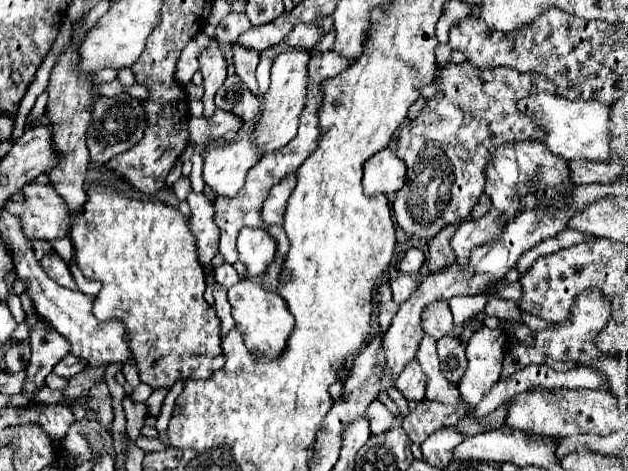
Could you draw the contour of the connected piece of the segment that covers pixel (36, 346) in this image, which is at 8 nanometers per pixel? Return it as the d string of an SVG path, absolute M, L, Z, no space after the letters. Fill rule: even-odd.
M38 325L36 331L30 335L31 357L30 365L26 367L26 381L24 381L24 393L30 397L30 401L24 407L38 405L32 397L45 385L45 377L52 371L52 367L70 351L70 343L62 339L54 329L46 329L44 325Z

